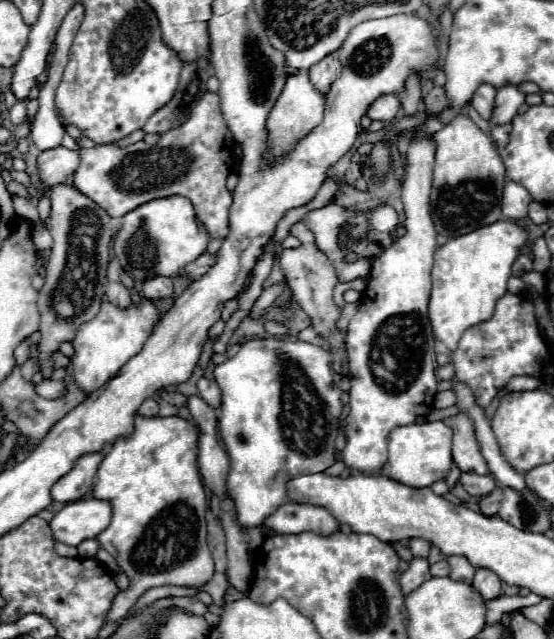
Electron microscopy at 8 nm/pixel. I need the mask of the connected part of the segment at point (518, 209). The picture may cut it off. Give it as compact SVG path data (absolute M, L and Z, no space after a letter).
M506 181L504 185L504 197L502 197L502 215L508 219L522 219L528 215L528 205L530 205L532 197L530 193L514 183L514 181Z

